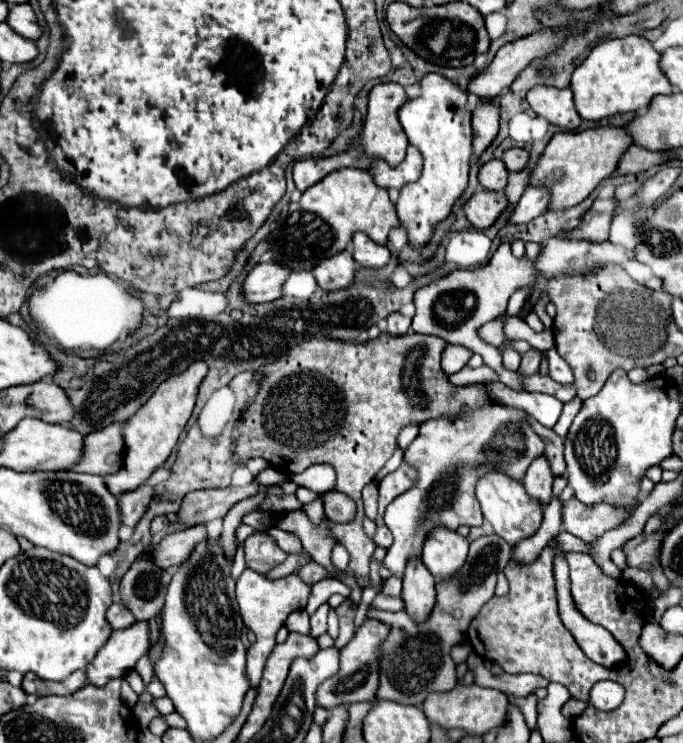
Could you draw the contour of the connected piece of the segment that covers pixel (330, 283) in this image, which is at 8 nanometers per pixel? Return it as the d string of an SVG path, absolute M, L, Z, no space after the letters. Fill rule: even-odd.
M340 251L328 259L324 259L322 263L318 263L312 269L312 275L316 277L318 285L324 291L336 291L336 289L344 289L350 287L356 279L356 261L352 259L350 251Z

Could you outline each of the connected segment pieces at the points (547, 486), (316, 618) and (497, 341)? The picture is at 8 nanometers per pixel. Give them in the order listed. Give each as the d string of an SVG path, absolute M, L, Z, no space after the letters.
M544 457L534 459L526 471L526 477L522 479L528 495L532 499L538 499L540 505L548 505L548 501L552 499L552 481L554 481L554 475Z
M320 605L318 611L310 617L310 625L312 625L310 635L312 635L312 637L318 637L318 635L326 633L326 627L328 627L326 619L328 619L328 605Z
M502 317L496 321L490 321L478 329L478 335L482 341L486 341L492 347L500 347L504 343L504 331L502 331Z

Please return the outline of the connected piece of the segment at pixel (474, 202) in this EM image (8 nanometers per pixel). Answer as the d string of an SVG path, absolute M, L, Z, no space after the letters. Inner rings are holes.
M476 191L466 203L464 203L464 215L466 219L472 223L472 227L476 229L486 229L490 227L498 215L504 211L504 207L508 205L504 193L496 193L496 191Z

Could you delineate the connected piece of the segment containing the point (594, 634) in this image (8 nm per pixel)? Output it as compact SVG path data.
M556 539L550 541L550 547L552 551L556 553L554 557L554 575L556 575L556 589L558 589L558 607L560 607L560 617L562 617L562 623L566 625L566 629L574 635L576 643L582 647L582 651L594 661L594 663L600 663L604 667L616 667L620 663L624 663L624 647L620 647L620 643L616 643L616 639L612 639L610 631L600 627L600 625L594 625L590 623L574 605L574 599L570 595L570 569L568 569L568 563L566 563L566 553L560 549L560 545L556 543Z

